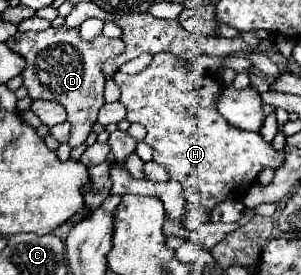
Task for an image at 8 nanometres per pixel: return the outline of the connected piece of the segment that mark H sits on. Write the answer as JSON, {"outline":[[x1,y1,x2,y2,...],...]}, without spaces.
{"outline":[[157,53,151,65,137,73,115,73,113,79,121,89,121,103,127,107,127,119,147,129,145,143,153,147,153,161,169,167,173,179,183,185,187,231,199,229,209,221,215,205,233,199,241,201,265,167,281,167,283,151,275,151,259,133,243,131,229,125,217,111,217,99,223,91,217,73,195,71,175,55]]}

